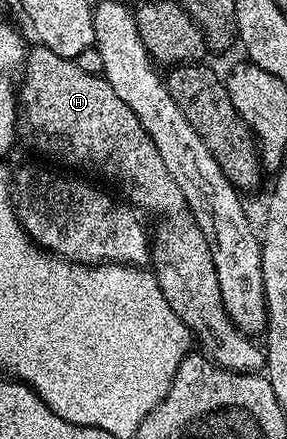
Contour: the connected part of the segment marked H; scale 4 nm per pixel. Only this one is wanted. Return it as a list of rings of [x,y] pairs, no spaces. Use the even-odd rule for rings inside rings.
[[[37,45],[36,50],[29,49],[22,67],[22,77],[18,82],[18,134],[36,150],[44,154],[53,154],[64,162],[73,162],[84,170],[101,170],[114,185],[120,186],[119,193],[131,205],[141,212],[153,214],[160,218],[154,222],[152,239],[151,269],[156,282],[162,288],[162,296],[166,296],[166,304],[174,308],[178,320],[185,322],[193,335],[200,334],[202,353],[221,366],[224,370],[235,370],[237,374],[254,374],[264,370],[264,352],[256,346],[251,337],[245,336],[230,320],[226,308],[222,304],[222,292],[218,288],[218,272],[214,268],[212,246],[208,237],[198,228],[186,200],[182,196],[182,188],[174,184],[174,176],[166,172],[166,164],[162,164],[162,156],[158,156],[158,148],[154,148],[154,140],[142,128],[138,116],[130,112],[128,105],[118,97],[118,92],[110,88],[110,84],[99,73],[84,70],[79,61],[60,58],[46,47]]]

